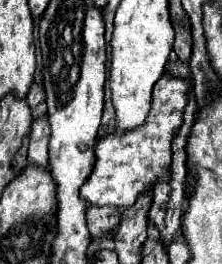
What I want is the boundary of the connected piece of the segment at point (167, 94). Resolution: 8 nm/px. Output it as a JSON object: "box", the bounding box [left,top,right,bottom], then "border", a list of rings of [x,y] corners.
{"box":[81,74,189,208],"border":[[[163,74],[153,88],[151,112],[139,128],[133,132],[113,132],[97,140],[95,168],[87,182],[81,186],[81,198],[95,206],[129,208],[137,196],[153,186],[157,178],[169,174],[171,166],[171,140],[183,122],[183,110],[187,106],[189,80],[179,80]]]}

